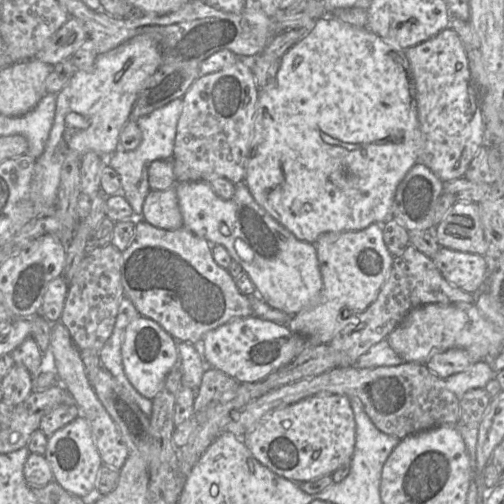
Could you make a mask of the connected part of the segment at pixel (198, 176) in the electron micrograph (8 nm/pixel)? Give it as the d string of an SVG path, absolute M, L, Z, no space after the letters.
M241 60L215 73L200 76L191 85L182 97L183 108L177 123L171 158L177 182L224 178L234 184L244 183L258 96L259 88L253 73Z

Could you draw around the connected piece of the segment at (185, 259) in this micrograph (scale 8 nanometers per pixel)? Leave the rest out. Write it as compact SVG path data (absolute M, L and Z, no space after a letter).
M144 220L137 221L134 237L127 249L122 252L123 297L132 302L140 316L158 323L177 342L202 342L207 332L233 319L253 316L249 297L239 291L235 279L227 269L214 261L211 249L212 245L209 242L197 237L185 227L164 230Z

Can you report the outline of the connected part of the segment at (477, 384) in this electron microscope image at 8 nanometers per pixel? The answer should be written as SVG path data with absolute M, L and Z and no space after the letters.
M485 361L470 365L466 370L445 379L446 387L458 399L469 390L484 389L495 373Z

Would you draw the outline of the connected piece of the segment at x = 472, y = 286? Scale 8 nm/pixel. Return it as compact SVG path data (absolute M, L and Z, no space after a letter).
M440 247L431 259L444 279L464 292L476 293L487 278L487 264L483 255Z

